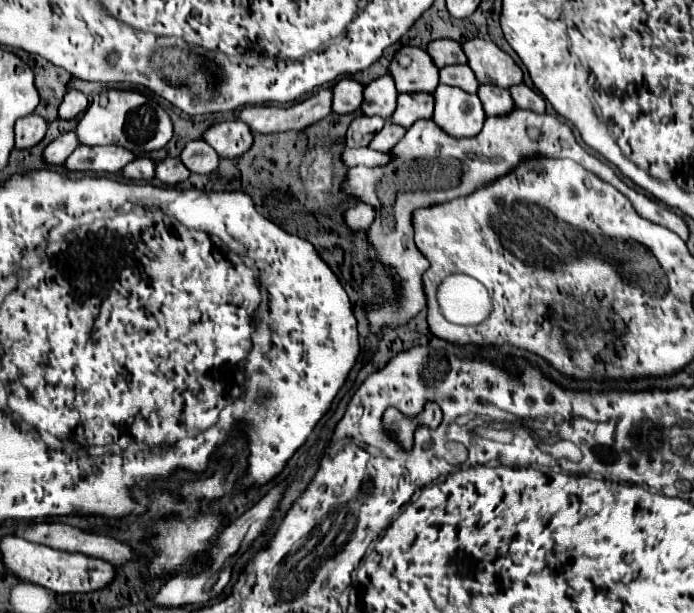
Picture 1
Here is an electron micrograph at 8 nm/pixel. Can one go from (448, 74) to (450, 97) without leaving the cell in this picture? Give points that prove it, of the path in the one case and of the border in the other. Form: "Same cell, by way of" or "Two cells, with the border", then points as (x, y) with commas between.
Two cells, with the border (440, 83), (446, 84), (447, 86), (454, 86), (460, 88), (461, 90), (464, 90), (465, 92), (470, 92), (471, 94), (477, 93)

